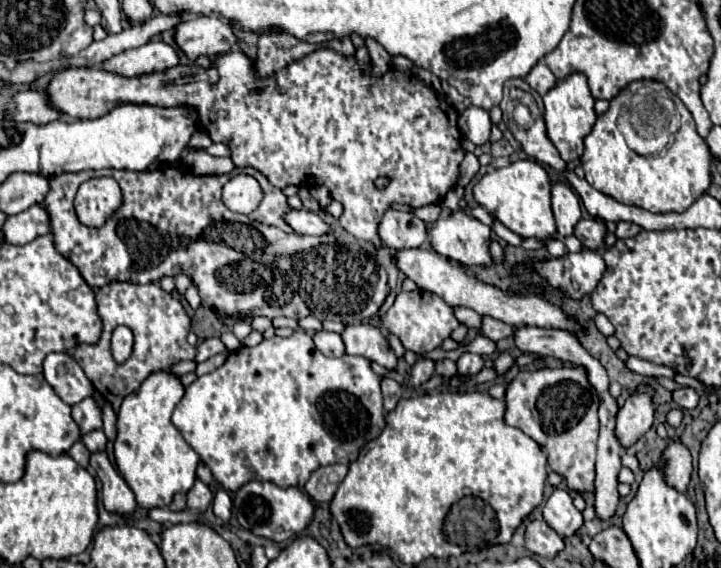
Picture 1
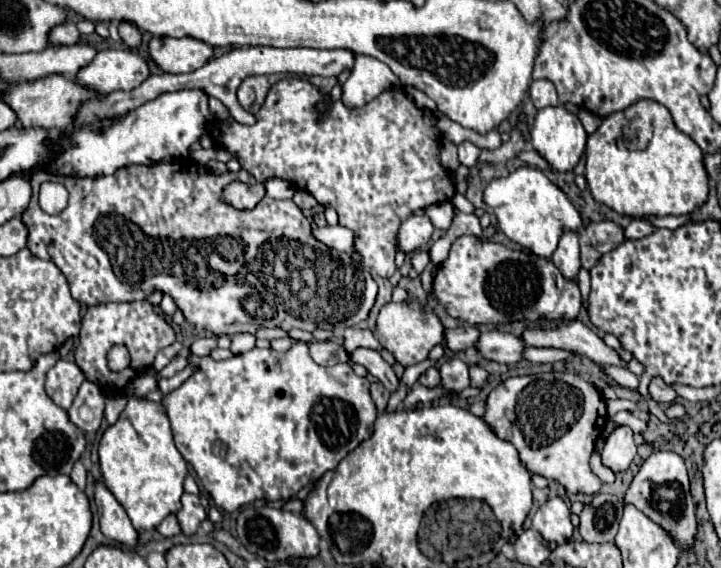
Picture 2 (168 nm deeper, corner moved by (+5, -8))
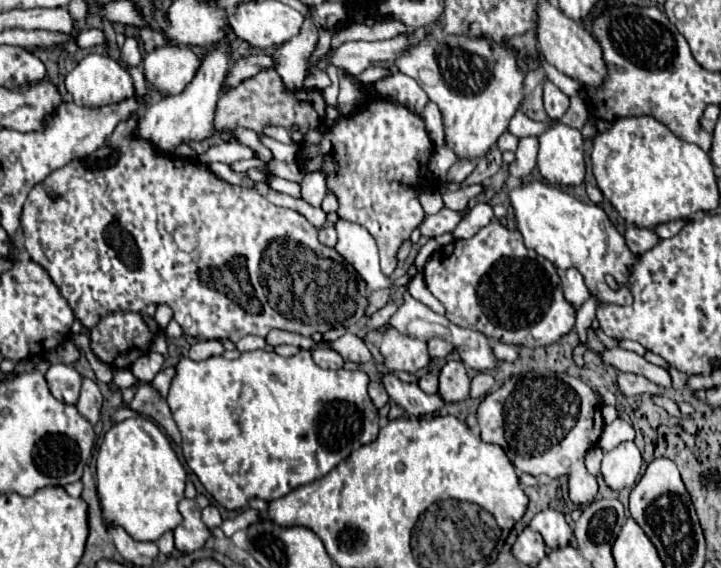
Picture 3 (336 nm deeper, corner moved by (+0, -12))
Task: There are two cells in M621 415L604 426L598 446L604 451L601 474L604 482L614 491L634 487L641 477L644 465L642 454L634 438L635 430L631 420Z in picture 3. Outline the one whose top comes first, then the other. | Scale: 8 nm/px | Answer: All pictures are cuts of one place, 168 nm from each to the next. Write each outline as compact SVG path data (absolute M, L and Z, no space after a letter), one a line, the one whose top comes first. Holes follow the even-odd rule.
M621 415L615 418L610 424L604 426L604 431L601 433L601 438L598 443L598 446L603 451L613 450L621 442L634 441L636 433L631 420L626 418L627 422L625 422L623 418L625 416Z
M635 441L621 442L613 450L604 451L601 474L614 491L634 487L643 468L642 454Z

